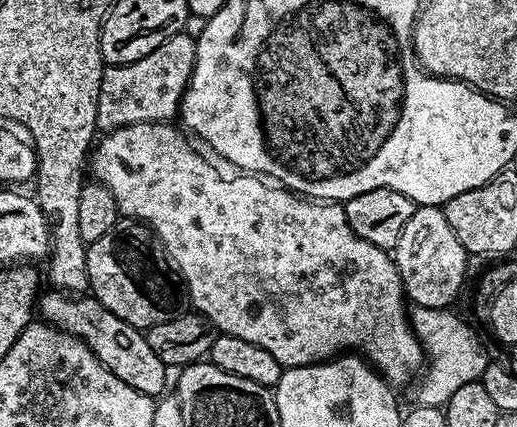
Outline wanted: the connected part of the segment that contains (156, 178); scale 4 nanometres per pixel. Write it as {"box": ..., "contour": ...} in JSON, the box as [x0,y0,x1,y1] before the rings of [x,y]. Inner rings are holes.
{"box":[89,121,425,385],"contour":[[[171,121],[161,123],[138,123],[116,127],[108,131],[94,144],[93,154],[89,159],[89,171],[93,174],[94,182],[103,183],[111,192],[119,206],[120,216],[134,217],[142,221],[159,236],[160,243],[167,250],[176,272],[185,284],[186,294],[196,312],[211,322],[216,332],[233,337],[241,337],[241,341],[253,341],[253,345],[261,345],[265,353],[277,357],[277,361],[285,369],[288,367],[304,367],[310,363],[321,363],[324,359],[332,358],[340,352],[355,352],[364,356],[368,363],[392,385],[412,382],[413,376],[424,366],[425,356],[415,331],[411,328],[409,318],[409,303],[405,298],[403,282],[394,258],[388,252],[382,251],[377,245],[369,245],[347,224],[343,203],[339,201],[320,201],[296,195],[282,185],[276,185],[266,178],[254,173],[235,173],[232,179],[226,179],[193,144],[186,130],[180,129]]]}

